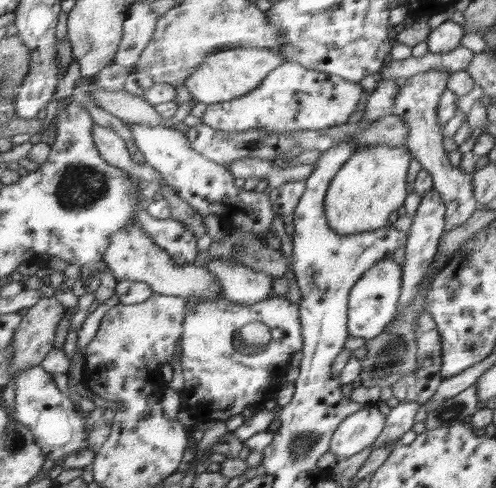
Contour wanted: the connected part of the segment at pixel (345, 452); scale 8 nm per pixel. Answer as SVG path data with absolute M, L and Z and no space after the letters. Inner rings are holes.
M373 405L346 417L334 433L329 451L338 460L358 454L374 444L385 428L384 420L387 418Z

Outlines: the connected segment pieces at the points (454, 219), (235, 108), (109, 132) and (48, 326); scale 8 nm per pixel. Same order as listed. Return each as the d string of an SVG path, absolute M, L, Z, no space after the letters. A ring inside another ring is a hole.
M433 68L403 80L398 94L395 94L394 108L392 108L392 115L402 117L408 125L405 147L420 162L422 168L430 173L433 178L433 188L445 201L445 232L464 224L474 214L478 205L473 191L473 173L463 173L458 167L452 167L442 145L444 128L438 125L438 103L442 93L447 89L446 80L451 74L452 72Z
M284 60L250 93L234 101L208 106L203 123L225 131L242 132L260 127L281 135L343 125L358 104L360 83L356 84L336 74L310 70L297 62Z
M97 125L94 127L93 135L104 158L114 166L122 167L132 178L138 177L151 181L162 176L148 162L139 164L132 159L128 141L117 130Z
M44 297L23 316L22 324L16 329L13 340L15 351L11 360L11 371L13 372L13 380L15 382L19 372L28 370L33 366L40 366L50 352L55 349L54 342L58 338L58 326L60 326L64 315L69 312L70 309L62 306L55 297Z

